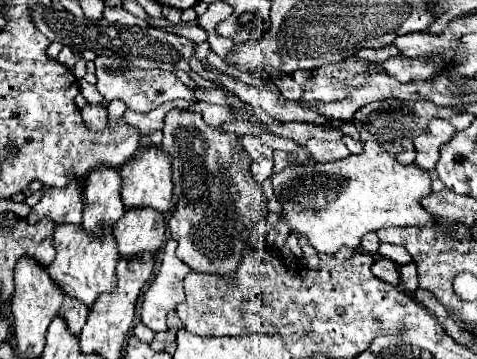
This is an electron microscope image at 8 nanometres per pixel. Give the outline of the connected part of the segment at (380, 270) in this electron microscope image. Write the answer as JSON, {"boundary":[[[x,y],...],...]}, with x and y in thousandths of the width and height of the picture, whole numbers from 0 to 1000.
{"boundary":[[[790,719],[778,752],[782,752],[782,763],[786,763],[795,780],[803,780],[803,786],[811,786],[811,791],[836,797],[836,747],[832,747],[832,735],[828,735],[824,724]]]}

